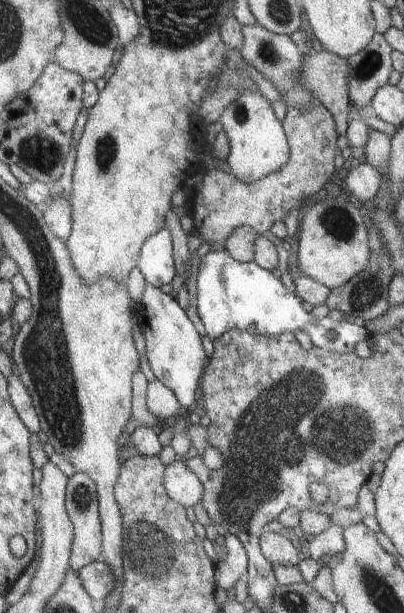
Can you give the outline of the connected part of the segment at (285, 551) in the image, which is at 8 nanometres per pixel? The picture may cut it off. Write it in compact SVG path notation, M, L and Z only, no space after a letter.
M264 529L257 546L271 565L296 568L299 565L298 551L285 533L276 534Z

